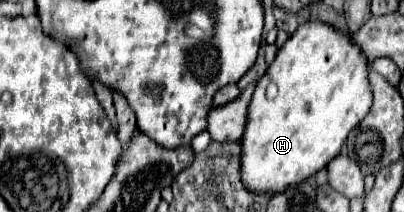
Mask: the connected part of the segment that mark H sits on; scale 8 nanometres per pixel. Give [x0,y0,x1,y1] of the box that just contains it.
[240,21,372,193]

